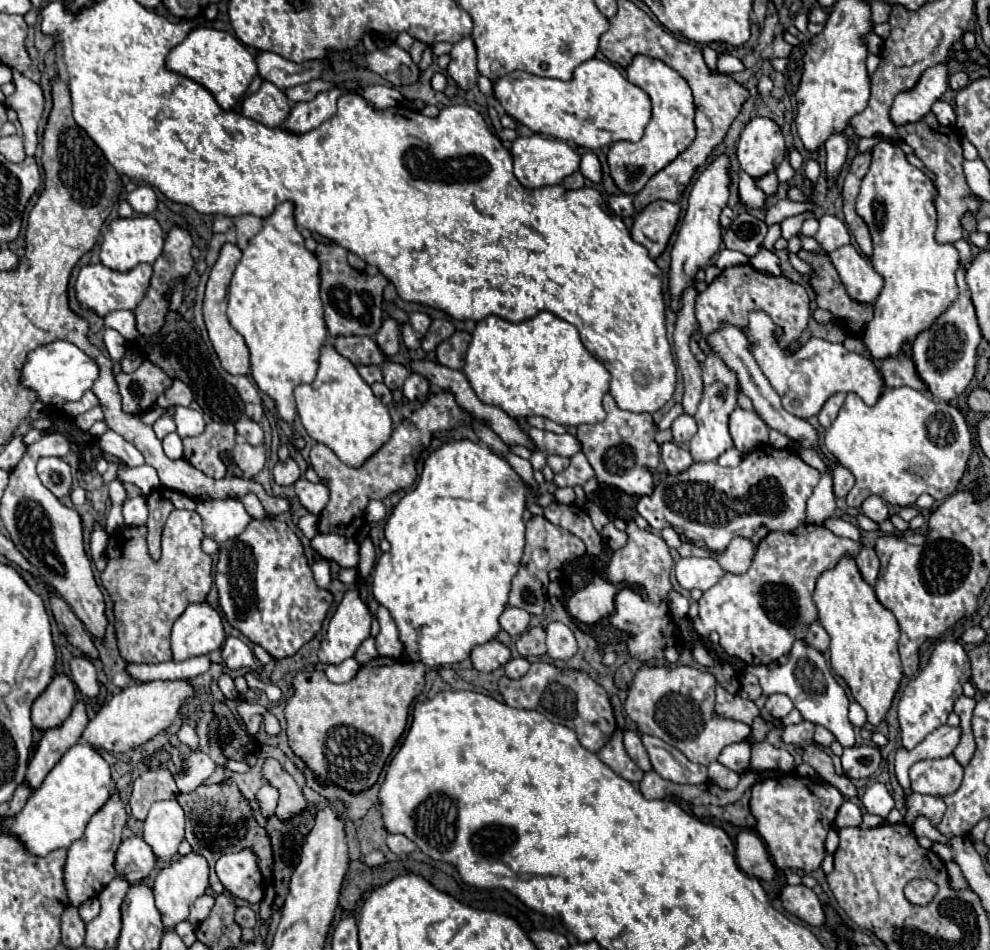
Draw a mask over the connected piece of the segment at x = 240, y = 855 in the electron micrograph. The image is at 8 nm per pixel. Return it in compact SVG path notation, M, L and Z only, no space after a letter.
M252 849L222 855L216 863L216 875L232 895L248 903L262 901L264 879L258 867L258 857Z

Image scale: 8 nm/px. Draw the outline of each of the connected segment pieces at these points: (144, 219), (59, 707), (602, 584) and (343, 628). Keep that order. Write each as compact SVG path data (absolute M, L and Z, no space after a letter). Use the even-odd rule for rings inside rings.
M138 215L130 219L116 219L108 225L100 249L100 259L102 265L110 267L112 271L132 271L138 263L154 263L158 255L162 253L164 247L164 237L158 221L148 215Z
M56 673L46 691L32 703L32 723L44 731L60 725L70 715L74 701L74 681L66 673Z
M596 575L588 583L588 587L570 597L566 609L570 617L576 621L596 623L600 617L614 613L614 595L616 595L614 585Z
M358 589L348 591L328 623L326 637L320 641L320 663L340 665L344 659L354 657L360 643L370 637L370 621L372 615L366 603L360 601Z

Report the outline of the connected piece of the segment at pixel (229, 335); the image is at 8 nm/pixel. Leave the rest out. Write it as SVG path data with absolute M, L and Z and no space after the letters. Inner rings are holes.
M226 243L222 249L220 249L220 255L218 255L218 261L216 265L212 267L210 271L210 279L208 279L208 285L205 288L204 294L204 321L206 329L208 329L208 335L210 335L210 341L214 345L214 351L222 363L222 367L230 373L230 375L246 375L250 371L250 351L246 347L246 341L242 339L242 335L230 325L228 317L226 317L226 291L228 291L228 283L230 283L230 277L238 265L242 257L242 251L238 249L238 245L234 243Z

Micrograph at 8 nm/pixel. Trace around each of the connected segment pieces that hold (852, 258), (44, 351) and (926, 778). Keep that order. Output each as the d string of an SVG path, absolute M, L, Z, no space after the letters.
M854 245L838 247L828 255L840 273L850 297L862 303L874 303L882 289L882 275L874 271L870 257L862 255Z
M54 341L30 351L22 367L20 383L36 391L38 401L42 401L46 407L60 409L70 401L78 401L84 395L84 391L92 387L96 377L98 377L98 365L84 351L80 351L76 345L68 341Z
M954 757L924 759L910 767L912 789L924 795L950 795L962 783L964 769Z

